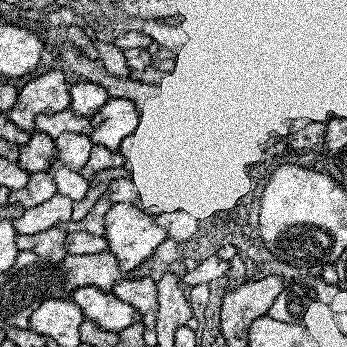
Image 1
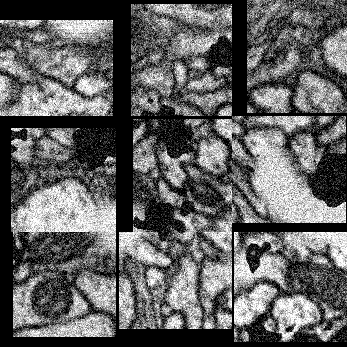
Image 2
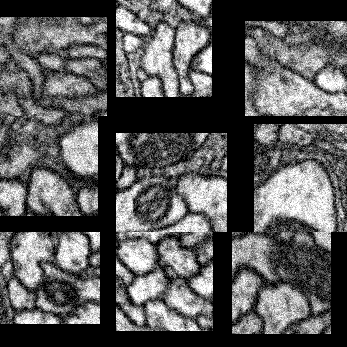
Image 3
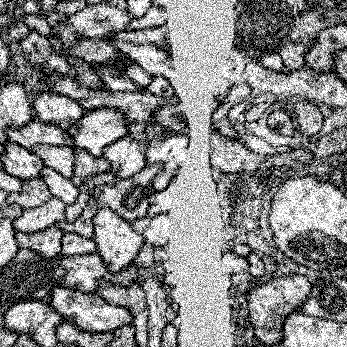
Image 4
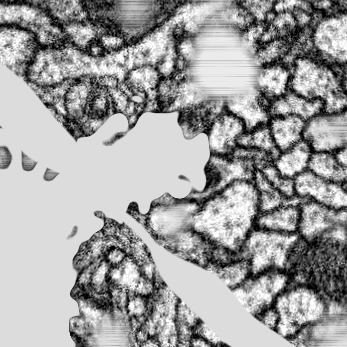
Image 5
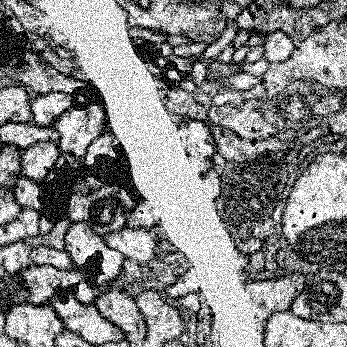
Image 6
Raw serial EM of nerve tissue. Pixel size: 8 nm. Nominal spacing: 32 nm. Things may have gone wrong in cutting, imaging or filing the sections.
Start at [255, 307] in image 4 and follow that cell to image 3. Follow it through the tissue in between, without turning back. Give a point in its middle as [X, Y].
[218, 198]

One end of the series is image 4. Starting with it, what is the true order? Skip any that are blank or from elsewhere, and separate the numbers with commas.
4, 5, 1, 2, 3, 6

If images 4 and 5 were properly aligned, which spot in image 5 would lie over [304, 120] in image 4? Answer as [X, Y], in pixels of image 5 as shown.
[80, 101]

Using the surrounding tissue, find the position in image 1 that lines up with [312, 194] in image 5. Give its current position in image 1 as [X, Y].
[55, 218]

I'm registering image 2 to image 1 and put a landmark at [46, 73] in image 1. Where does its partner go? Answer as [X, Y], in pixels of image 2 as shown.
[316, 73]

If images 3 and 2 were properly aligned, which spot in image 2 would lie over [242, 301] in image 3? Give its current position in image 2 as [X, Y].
[257, 305]

